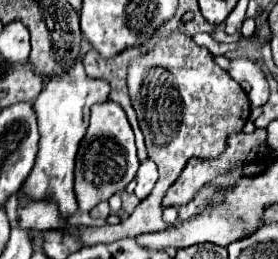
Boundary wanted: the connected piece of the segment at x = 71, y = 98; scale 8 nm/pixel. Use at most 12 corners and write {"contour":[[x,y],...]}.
{"contour":[[83,64],[33,102],[41,138],[21,206],[77,212],[75,154],[109,84]]}

